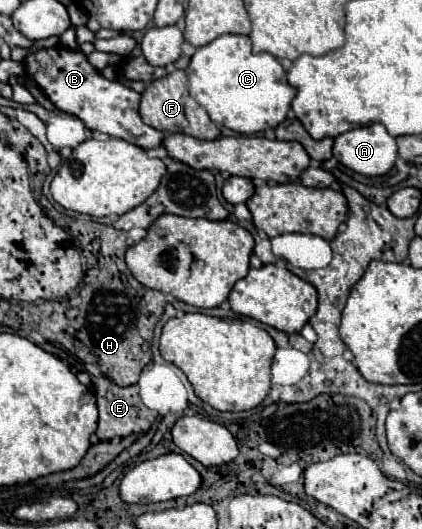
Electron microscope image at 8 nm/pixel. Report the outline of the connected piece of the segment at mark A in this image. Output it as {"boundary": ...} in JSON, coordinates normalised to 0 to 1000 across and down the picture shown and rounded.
{"boundary":[[[874,234],[799,257],[789,295],[846,329],[908,333],[941,302],[941,272],[908,234]]]}

